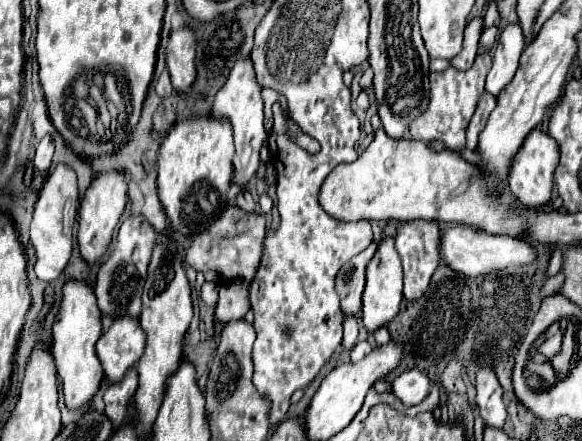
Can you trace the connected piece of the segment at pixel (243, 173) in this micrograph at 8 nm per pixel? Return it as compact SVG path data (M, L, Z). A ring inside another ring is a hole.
M250 58L238 60L238 64L234 64L234 68L230 70L230 76L226 78L224 86L218 90L216 98L214 98L214 106L212 106L212 116L218 118L228 118L234 130L234 146L236 146L236 154L234 154L234 178L232 182L236 184L246 184L258 170L260 160L258 154L262 150L262 146L266 144L268 132L264 130L264 100L262 100L262 88L256 82L256 74L254 74L254 64Z

